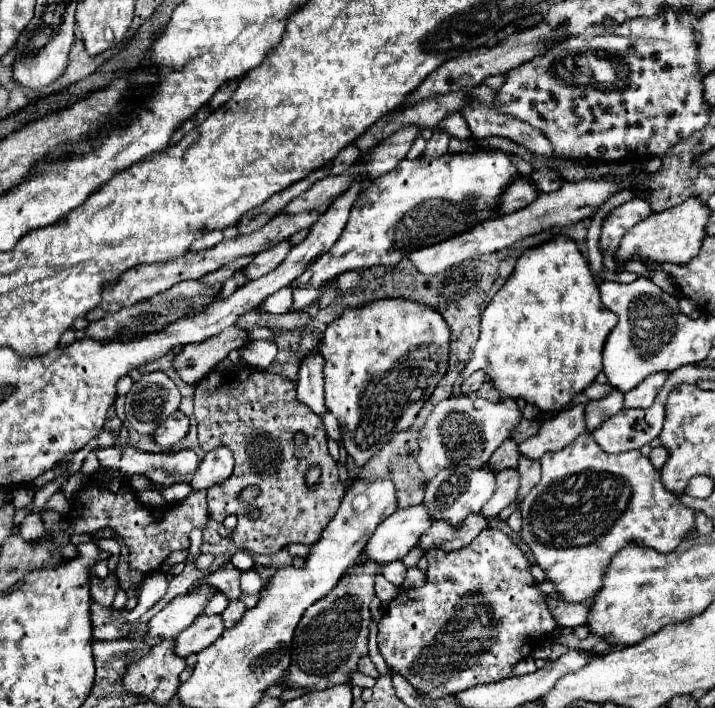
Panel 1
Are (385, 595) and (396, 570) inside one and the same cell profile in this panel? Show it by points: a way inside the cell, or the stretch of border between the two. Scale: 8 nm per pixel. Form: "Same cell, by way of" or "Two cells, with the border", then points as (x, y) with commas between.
Two cells, with the border (381, 573), (392, 584), (394, 584), (394, 586), (401, 588)

